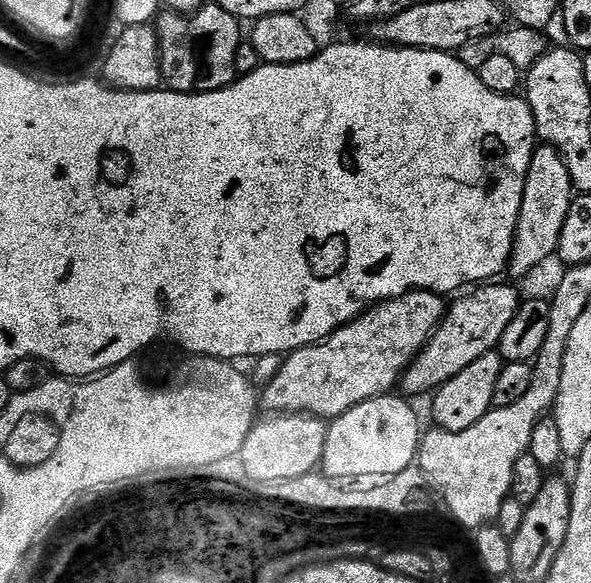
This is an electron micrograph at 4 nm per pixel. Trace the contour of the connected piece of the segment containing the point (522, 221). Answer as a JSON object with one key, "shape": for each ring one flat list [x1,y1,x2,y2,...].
{"shape":[[538,145,523,184,523,204,513,237,513,251,507,267,508,277,525,278,533,274,545,261,556,255,559,236,563,236,563,224,567,224,567,212,575,197,571,172,561,153,554,146]]}

